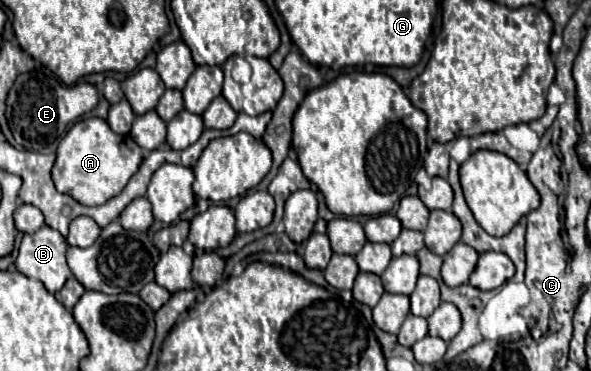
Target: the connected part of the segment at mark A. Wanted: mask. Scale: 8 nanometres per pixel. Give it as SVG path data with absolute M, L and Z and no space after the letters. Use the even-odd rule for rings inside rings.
M85 118L75 122L59 142L53 180L59 192L73 196L85 206L97 206L105 204L127 186L141 166L141 160L143 150L131 136L115 134L103 118Z

